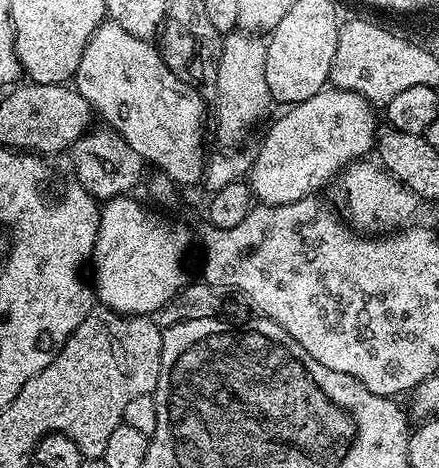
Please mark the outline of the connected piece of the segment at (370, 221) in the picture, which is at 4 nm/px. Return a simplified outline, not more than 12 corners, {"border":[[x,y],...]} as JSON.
{"border":[[376,162],[340,172],[341,195],[362,232],[393,233],[419,200]]}

